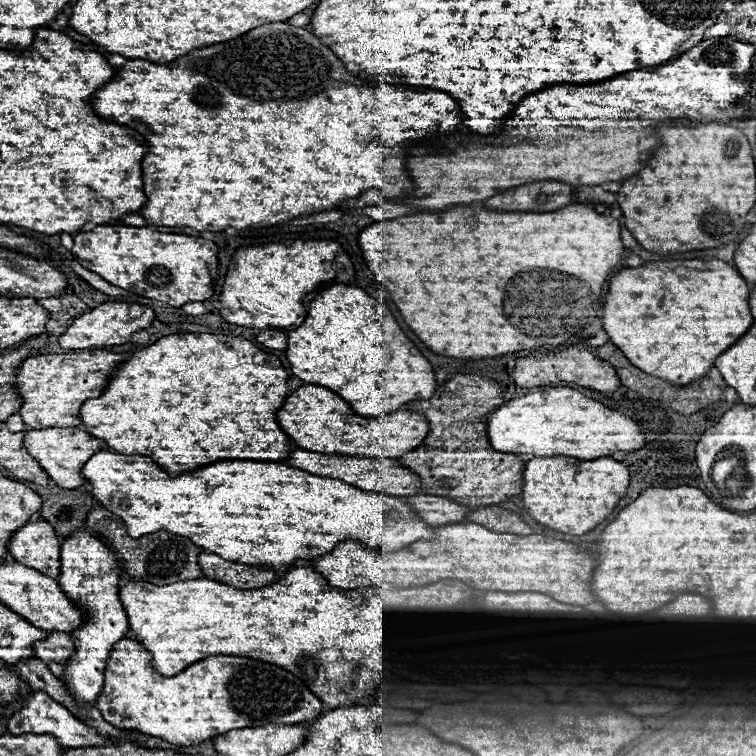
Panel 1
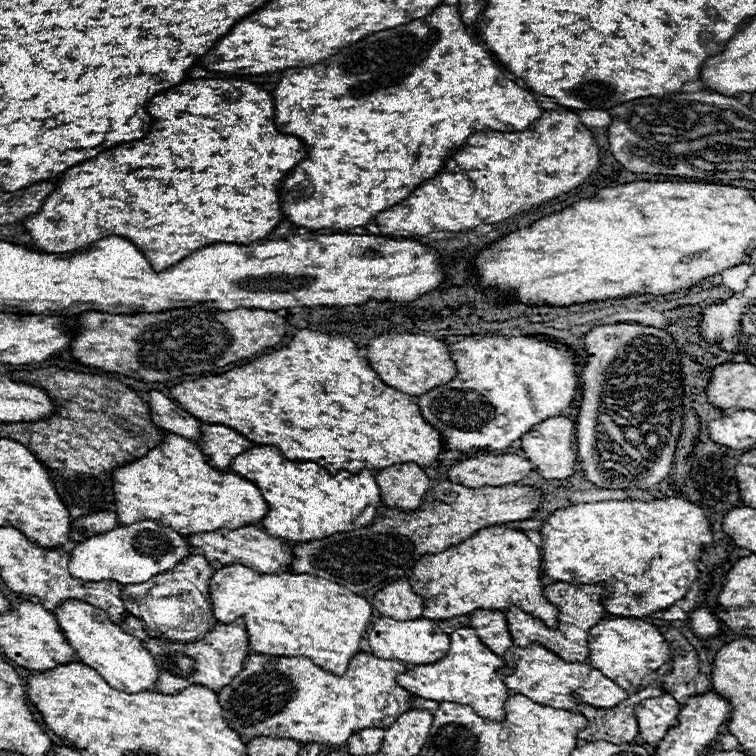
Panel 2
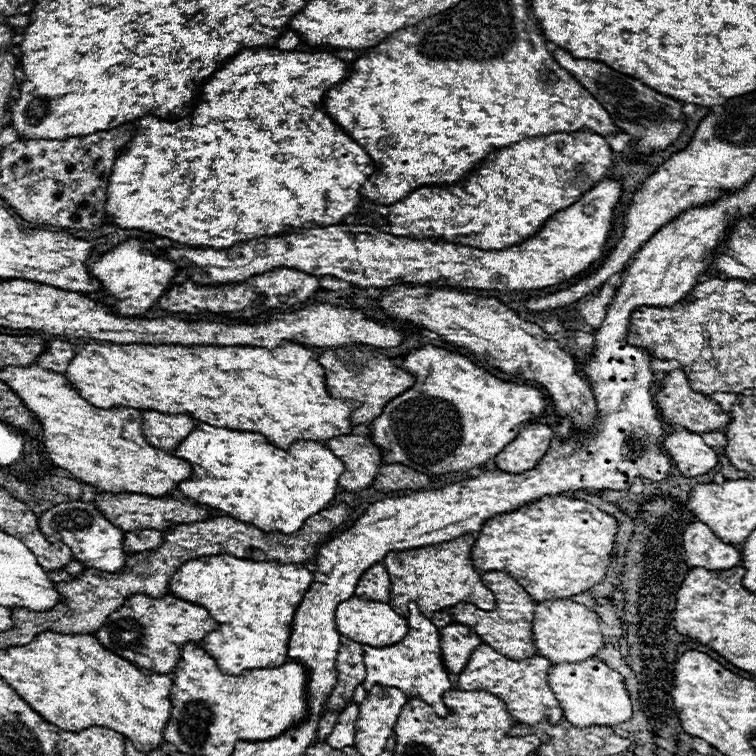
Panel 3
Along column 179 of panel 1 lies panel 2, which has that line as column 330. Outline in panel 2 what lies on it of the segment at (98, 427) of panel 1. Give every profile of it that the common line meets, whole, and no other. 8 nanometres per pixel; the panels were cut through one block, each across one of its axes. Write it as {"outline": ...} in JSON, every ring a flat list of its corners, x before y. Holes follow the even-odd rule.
{"outline":[[298,330,292,342,274,354,260,356,254,362,220,376,176,384,170,388,170,394,200,422,224,424,254,444,276,446,282,456,316,462,330,474,336,474,338,470,360,472,362,468,382,470,404,462,438,468,438,454,442,452,442,434,424,422,416,398,382,384,362,350,350,338,340,334,332,336,314,330]]}

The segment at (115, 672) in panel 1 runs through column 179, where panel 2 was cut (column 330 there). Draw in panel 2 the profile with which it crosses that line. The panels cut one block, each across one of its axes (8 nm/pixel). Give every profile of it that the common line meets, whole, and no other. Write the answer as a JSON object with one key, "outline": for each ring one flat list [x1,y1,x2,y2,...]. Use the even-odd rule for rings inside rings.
{"outline":[[358,652,348,664,348,670,344,676,334,676,330,672,324,672,322,668,314,666,308,658,282,658,282,656,262,656,262,654,250,654,246,656,242,664,242,672,234,676,234,680,220,688,216,692,222,716,226,724,238,732,240,736,258,738,290,738,298,740,302,744,316,742,326,746,340,746,344,744,352,732,362,728,388,728,402,712,410,710,408,698,410,694,396,684,396,676,406,672,406,666,400,660,382,660,368,652]]}

